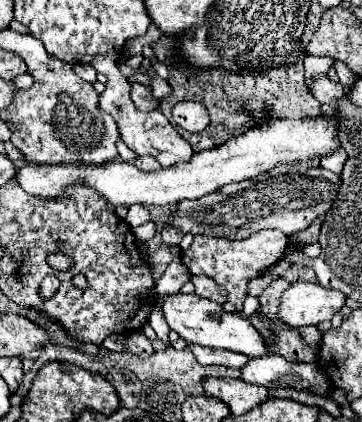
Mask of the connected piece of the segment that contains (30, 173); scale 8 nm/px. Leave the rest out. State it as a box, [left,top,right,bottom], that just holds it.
[17,118,339,204]

